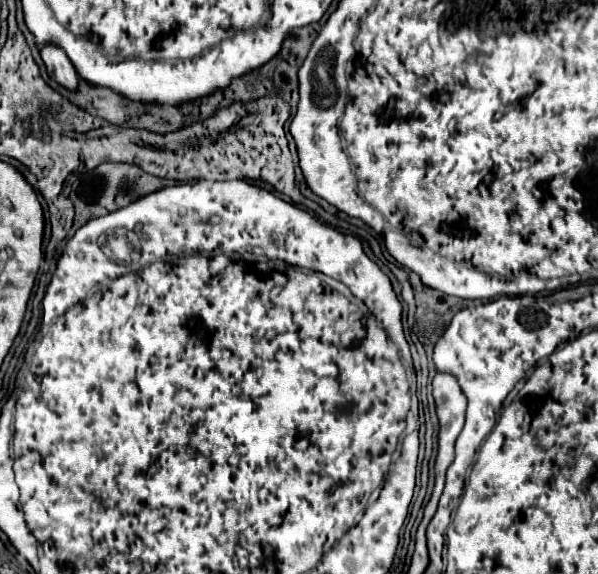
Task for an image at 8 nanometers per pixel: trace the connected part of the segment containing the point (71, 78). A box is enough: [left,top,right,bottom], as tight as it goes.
[41,47,79,91]

